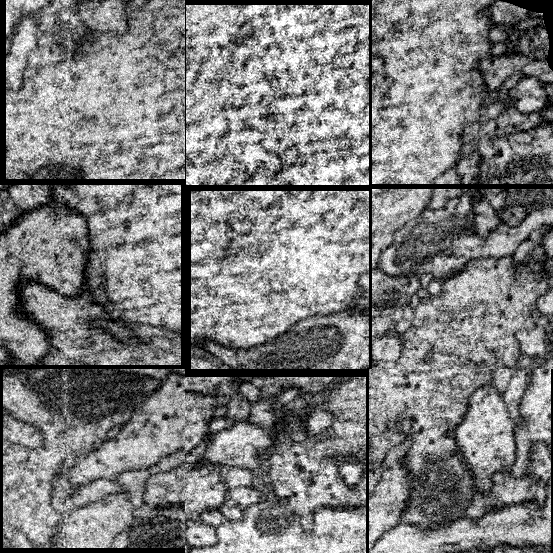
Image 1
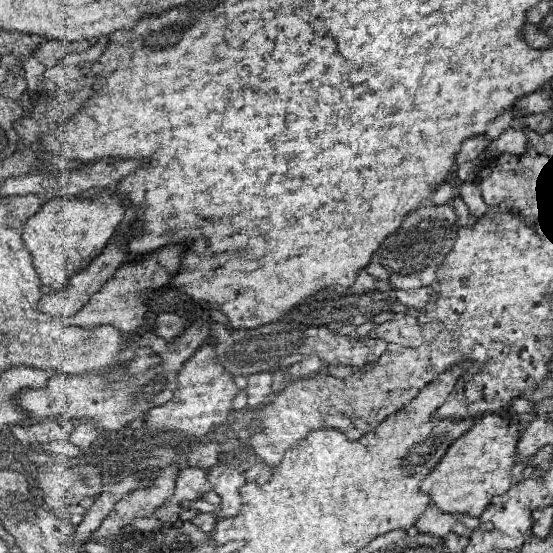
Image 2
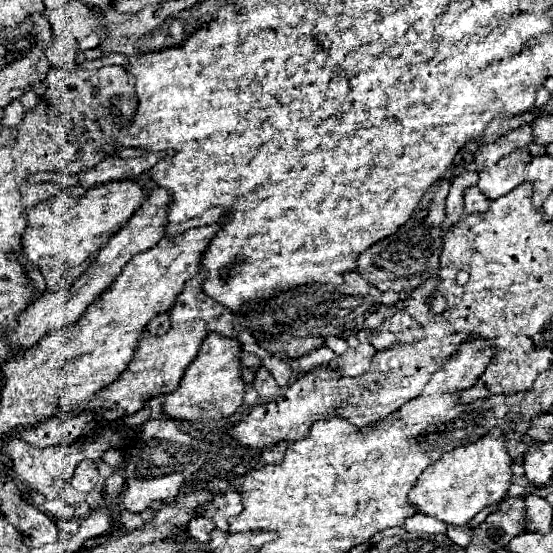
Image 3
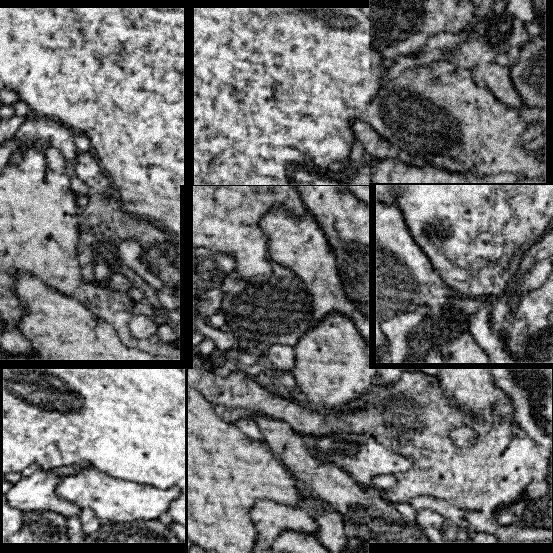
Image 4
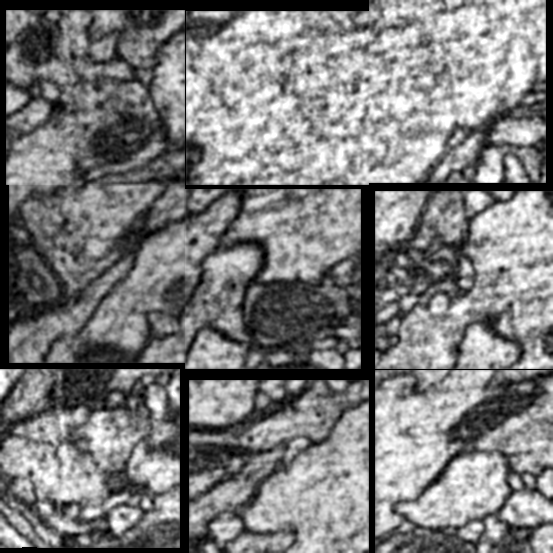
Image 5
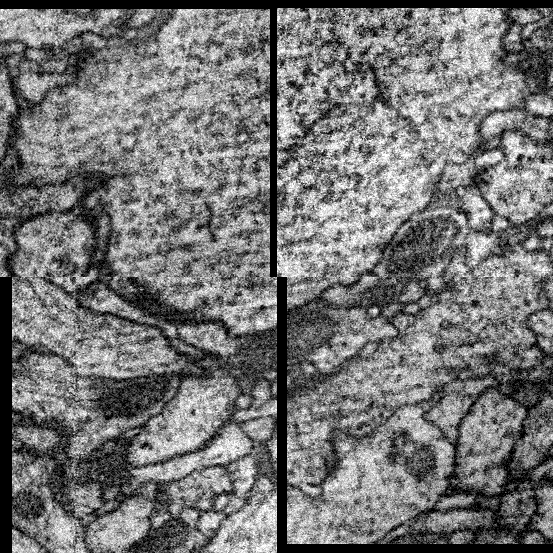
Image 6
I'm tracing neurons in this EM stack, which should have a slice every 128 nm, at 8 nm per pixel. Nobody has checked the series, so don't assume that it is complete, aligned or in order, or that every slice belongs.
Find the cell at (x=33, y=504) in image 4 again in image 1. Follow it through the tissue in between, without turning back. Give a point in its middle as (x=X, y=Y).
(x=519, y=525)

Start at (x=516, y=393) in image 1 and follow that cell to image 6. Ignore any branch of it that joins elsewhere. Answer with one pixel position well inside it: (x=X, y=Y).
(x=551, y=422)

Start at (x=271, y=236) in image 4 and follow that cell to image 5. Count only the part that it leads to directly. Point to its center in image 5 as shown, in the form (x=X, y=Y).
(x=218, y=302)

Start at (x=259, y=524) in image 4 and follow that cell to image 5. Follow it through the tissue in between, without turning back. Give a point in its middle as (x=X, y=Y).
(x=248, y=545)

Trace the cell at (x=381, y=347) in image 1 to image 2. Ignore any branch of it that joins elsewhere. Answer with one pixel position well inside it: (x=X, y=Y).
(x=404, y=330)

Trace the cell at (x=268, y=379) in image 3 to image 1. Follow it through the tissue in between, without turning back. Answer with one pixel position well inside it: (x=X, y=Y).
(x=239, y=409)

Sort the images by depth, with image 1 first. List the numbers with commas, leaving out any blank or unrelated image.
1, 6, 2, 3, 5, 4

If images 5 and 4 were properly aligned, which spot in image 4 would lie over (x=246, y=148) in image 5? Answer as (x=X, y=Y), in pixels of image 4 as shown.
(x=317, y=146)

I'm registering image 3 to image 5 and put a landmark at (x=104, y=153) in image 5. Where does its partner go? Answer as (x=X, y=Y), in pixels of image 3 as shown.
(x=99, y=144)

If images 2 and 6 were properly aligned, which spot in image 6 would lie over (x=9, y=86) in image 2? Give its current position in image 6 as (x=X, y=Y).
(x=2, y=95)

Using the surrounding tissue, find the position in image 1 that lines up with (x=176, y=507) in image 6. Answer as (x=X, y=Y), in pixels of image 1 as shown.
(x=167, y=501)

